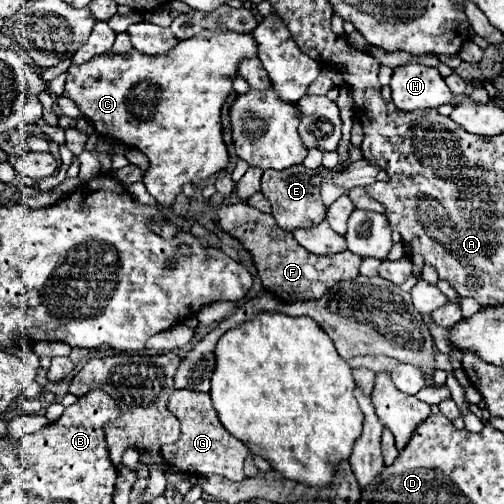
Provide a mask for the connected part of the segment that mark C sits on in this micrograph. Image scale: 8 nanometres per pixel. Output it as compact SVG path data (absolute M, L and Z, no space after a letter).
M202 30L198 36L178 42L178 46L172 48L168 56L148 56L132 48L122 56L102 54L86 64L70 66L64 96L80 108L80 112L92 122L100 136L122 140L124 144L138 148L150 160L142 182L160 206L170 208L182 190L182 184L198 184L200 180L226 168L228 150L222 142L220 110L232 90L238 62L250 56L254 58L256 50L258 48L252 40L252 34Z

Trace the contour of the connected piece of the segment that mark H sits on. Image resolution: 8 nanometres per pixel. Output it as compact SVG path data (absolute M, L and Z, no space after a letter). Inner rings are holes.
M404 64L394 68L390 90L392 102L404 112L438 108L454 98L438 68L424 64Z

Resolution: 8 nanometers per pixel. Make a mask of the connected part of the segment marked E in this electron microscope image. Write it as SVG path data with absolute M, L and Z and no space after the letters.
M302 164L280 172L266 170L262 176L262 194L272 204L272 216L276 218L276 224L286 232L292 232L296 228L312 228L326 218L326 208L322 204L320 188L322 188L320 176L316 176L314 170L308 170Z

